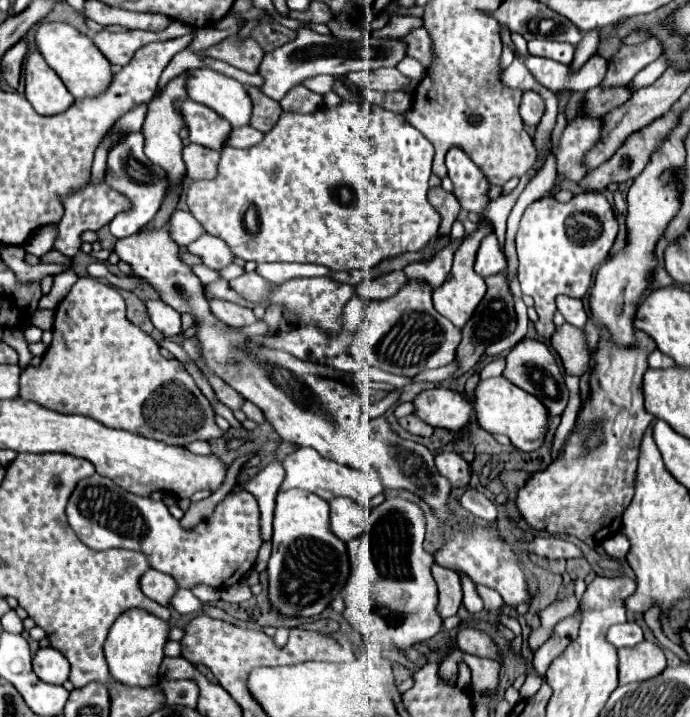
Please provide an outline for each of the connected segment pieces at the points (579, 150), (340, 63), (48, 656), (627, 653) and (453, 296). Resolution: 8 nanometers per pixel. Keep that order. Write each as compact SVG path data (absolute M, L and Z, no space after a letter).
M576 117L568 121L554 149L558 175L578 183L588 173L584 157L600 141L600 131L602 131L602 119Z
M300 29L298 37L292 43L264 55L260 65L260 75L266 79L262 85L262 93L274 101L280 101L294 85L302 83L308 77L316 75L332 75L342 77L350 71L372 71L380 67L396 67L404 59L404 43L396 37L376 37L370 35L370 51L368 41L340 41L332 35L318 35L310 29Z
M46 647L34 655L34 671L42 681L62 685L70 675L70 663L60 651Z
M644 641L640 647L618 649L618 677L620 683L644 681L660 675L666 669L666 657L660 645Z
M482 225L478 231L470 233L468 239L464 239L462 247L454 255L454 265L452 265L446 281L438 289L434 289L434 293L432 293L432 301L434 301L436 311L440 315L444 315L446 319L450 319L458 329L464 327L464 323L472 317L474 309L478 307L478 303L482 301L482 297L486 293L484 279L480 275L476 275L476 271L474 271L474 255L476 255L476 249L478 249L482 237L488 233L490 233L490 225Z

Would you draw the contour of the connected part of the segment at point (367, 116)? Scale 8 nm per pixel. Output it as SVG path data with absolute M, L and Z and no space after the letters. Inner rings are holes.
M342 103L340 107L322 107L316 113L310 115L300 115L300 113L282 113L278 125L264 135L264 139L256 147L248 149L232 149L224 147L220 165L218 165L218 177L212 181L194 181L186 193L186 203L190 213L196 217L196 221L204 227L206 233L220 237L226 241L230 251L244 259L244 261L254 261L254 263L316 263L330 267L330 271L350 271L350 269L360 269L360 271L370 271L376 267L382 259L402 255L406 251L422 251L436 235L440 227L440 215L438 211L428 203L426 193L428 193L428 179L430 179L430 169L432 169L432 157L434 157L434 147L432 143L416 131L412 125L406 123L406 119L400 113L386 111L382 107L370 105L370 103ZM254 205L260 221L260 229L256 235L250 235L244 227L244 213L248 207Z

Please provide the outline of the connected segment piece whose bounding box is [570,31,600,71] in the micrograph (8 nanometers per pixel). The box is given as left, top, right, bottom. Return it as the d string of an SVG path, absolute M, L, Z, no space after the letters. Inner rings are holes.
M588 31L584 33L580 45L576 45L576 55L574 55L574 61L572 61L572 69L580 69L598 49L598 43L600 43L600 31Z

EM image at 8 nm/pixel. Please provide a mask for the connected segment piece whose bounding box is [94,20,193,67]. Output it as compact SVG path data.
M172 21L172 23L161 32L151 31L122 31L122 33L110 33L110 31L100 31L96 33L96 47L104 53L104 57L112 65L126 65L130 63L132 55L144 47L150 41L166 41L192 32L193 27Z

